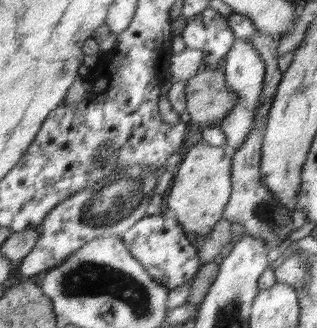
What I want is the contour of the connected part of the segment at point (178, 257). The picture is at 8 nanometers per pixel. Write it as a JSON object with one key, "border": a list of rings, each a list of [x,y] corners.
{"border":[[[157,212],[137,221],[123,236],[124,245],[132,255],[139,259],[152,278],[163,283],[169,291],[192,280],[200,266],[198,248],[188,239],[183,226],[176,221],[175,216]]]}

